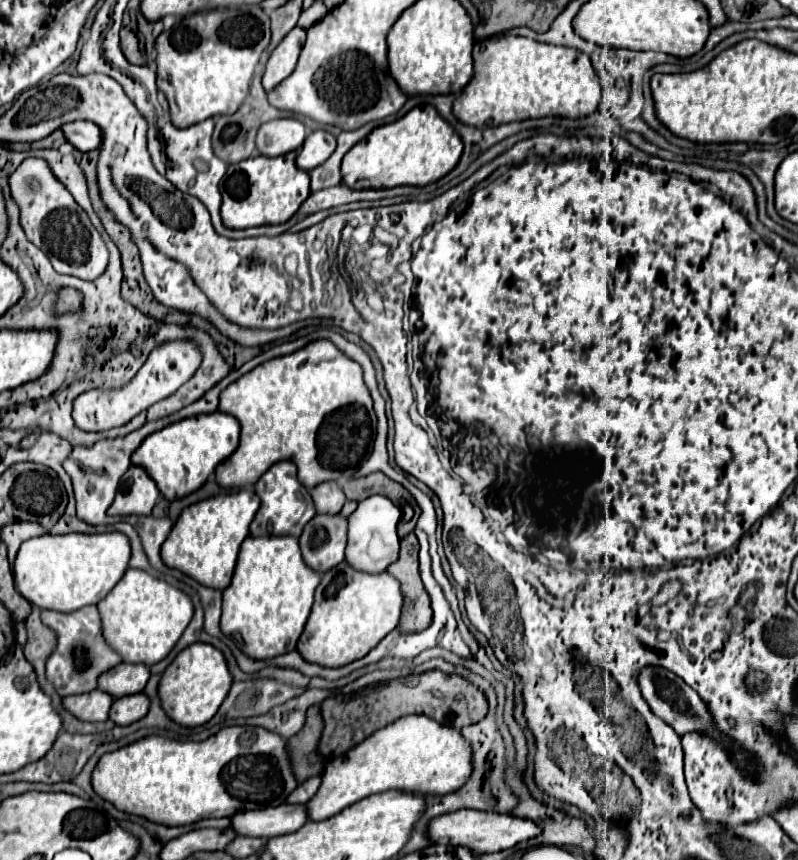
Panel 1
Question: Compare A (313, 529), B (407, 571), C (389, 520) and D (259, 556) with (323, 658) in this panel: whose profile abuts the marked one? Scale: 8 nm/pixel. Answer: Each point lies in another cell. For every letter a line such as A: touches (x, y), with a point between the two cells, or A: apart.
A: touches (332, 568)
B: touches (401, 594)
C: touches (362, 570)
D: touches (309, 612)

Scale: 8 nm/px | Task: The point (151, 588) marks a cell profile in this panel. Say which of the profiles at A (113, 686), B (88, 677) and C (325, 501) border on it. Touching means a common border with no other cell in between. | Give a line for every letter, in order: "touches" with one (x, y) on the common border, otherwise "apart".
A: touches (136, 663)
B: touches (103, 635)
C: apart

